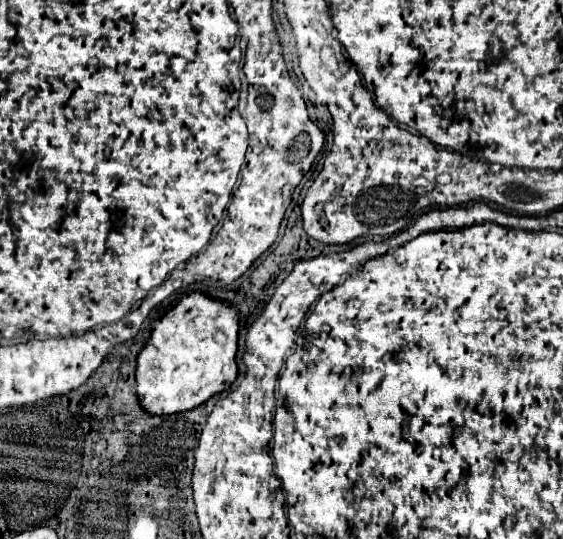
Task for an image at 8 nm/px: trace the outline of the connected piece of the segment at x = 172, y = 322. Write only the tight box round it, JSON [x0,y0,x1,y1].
[136,292,240,414]

